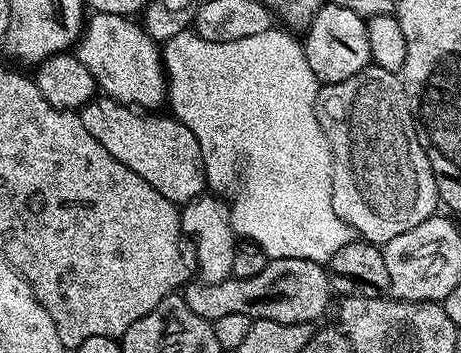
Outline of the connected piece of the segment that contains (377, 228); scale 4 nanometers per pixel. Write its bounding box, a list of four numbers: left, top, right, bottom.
[315,64,440,247]

